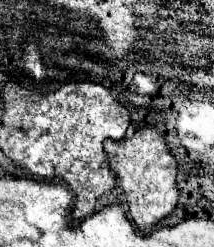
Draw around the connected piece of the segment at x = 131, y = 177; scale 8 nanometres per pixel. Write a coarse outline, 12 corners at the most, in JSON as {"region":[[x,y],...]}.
{"region":[[155,128],[105,140],[131,218],[175,210],[177,162]]}

